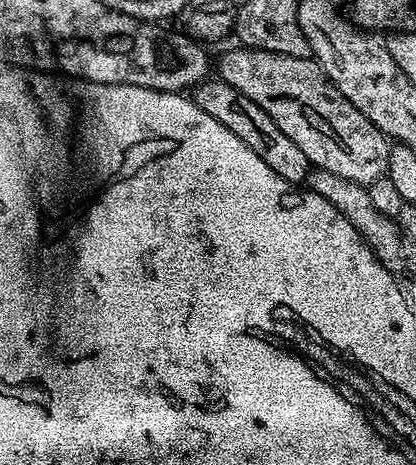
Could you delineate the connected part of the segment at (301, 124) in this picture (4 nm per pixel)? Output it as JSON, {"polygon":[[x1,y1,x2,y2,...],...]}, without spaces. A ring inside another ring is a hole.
{"polygon":[[237,47,223,58,219,68,217,65,217,75,225,84,236,86,240,94,252,98,256,106,263,108,268,118,272,118,276,126,280,126,280,130,284,130,284,134,288,134,288,138,292,138,292,142,296,142,296,146,304,150,315,169,323,168,332,174,340,174,340,178,348,178,348,182,367,186,387,175,391,141,383,136,379,128,372,126,372,122,368,122,368,118,364,118,364,114,360,114,360,110,356,110,356,106,352,106,352,102,348,102,344,94,340,94,338,87,327,78,325,70,318,65,317,60,265,52,259,48]]}

